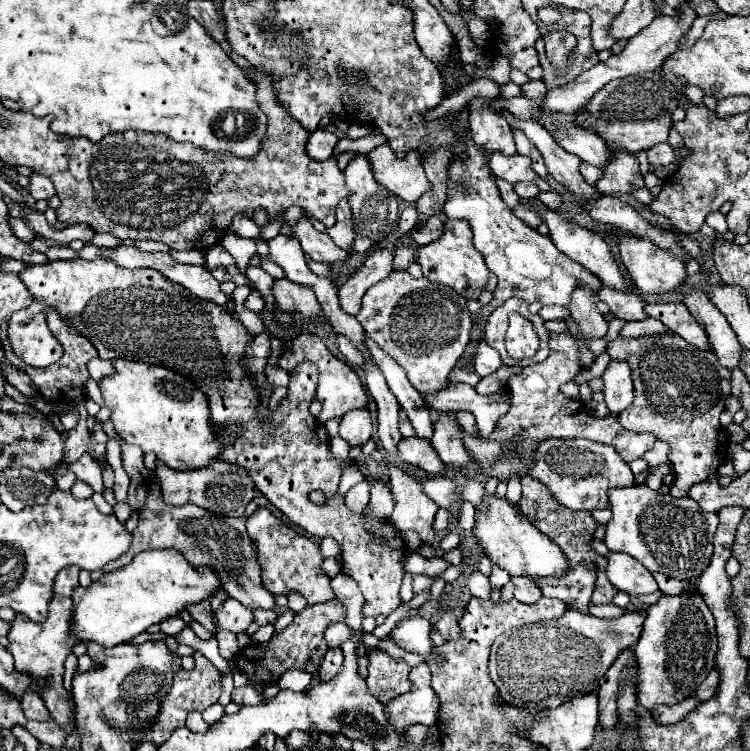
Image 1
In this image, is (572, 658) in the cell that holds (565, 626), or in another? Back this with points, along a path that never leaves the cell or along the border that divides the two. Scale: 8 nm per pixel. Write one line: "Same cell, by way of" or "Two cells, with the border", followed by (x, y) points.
Same cell, by way of (568, 659)

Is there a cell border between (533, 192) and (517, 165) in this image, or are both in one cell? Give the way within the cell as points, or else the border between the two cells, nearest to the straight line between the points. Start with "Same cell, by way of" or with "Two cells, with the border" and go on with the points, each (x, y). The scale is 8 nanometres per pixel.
Two cells, with the border (514, 185), (518, 184), (519, 182), (529, 183), (530, 181), (534, 181), (534, 183), (537, 183), (537, 186), (542, 190), (543, 194)

